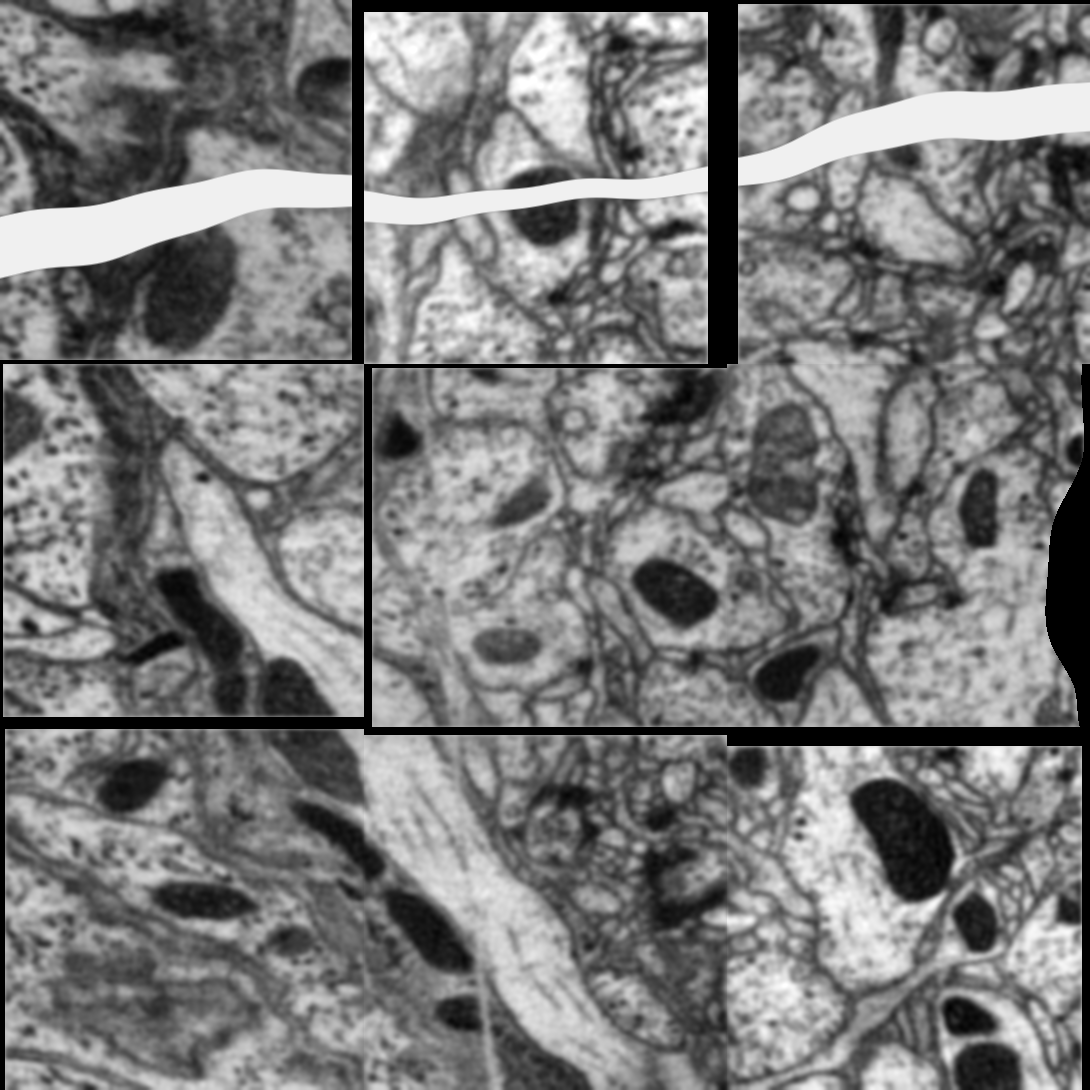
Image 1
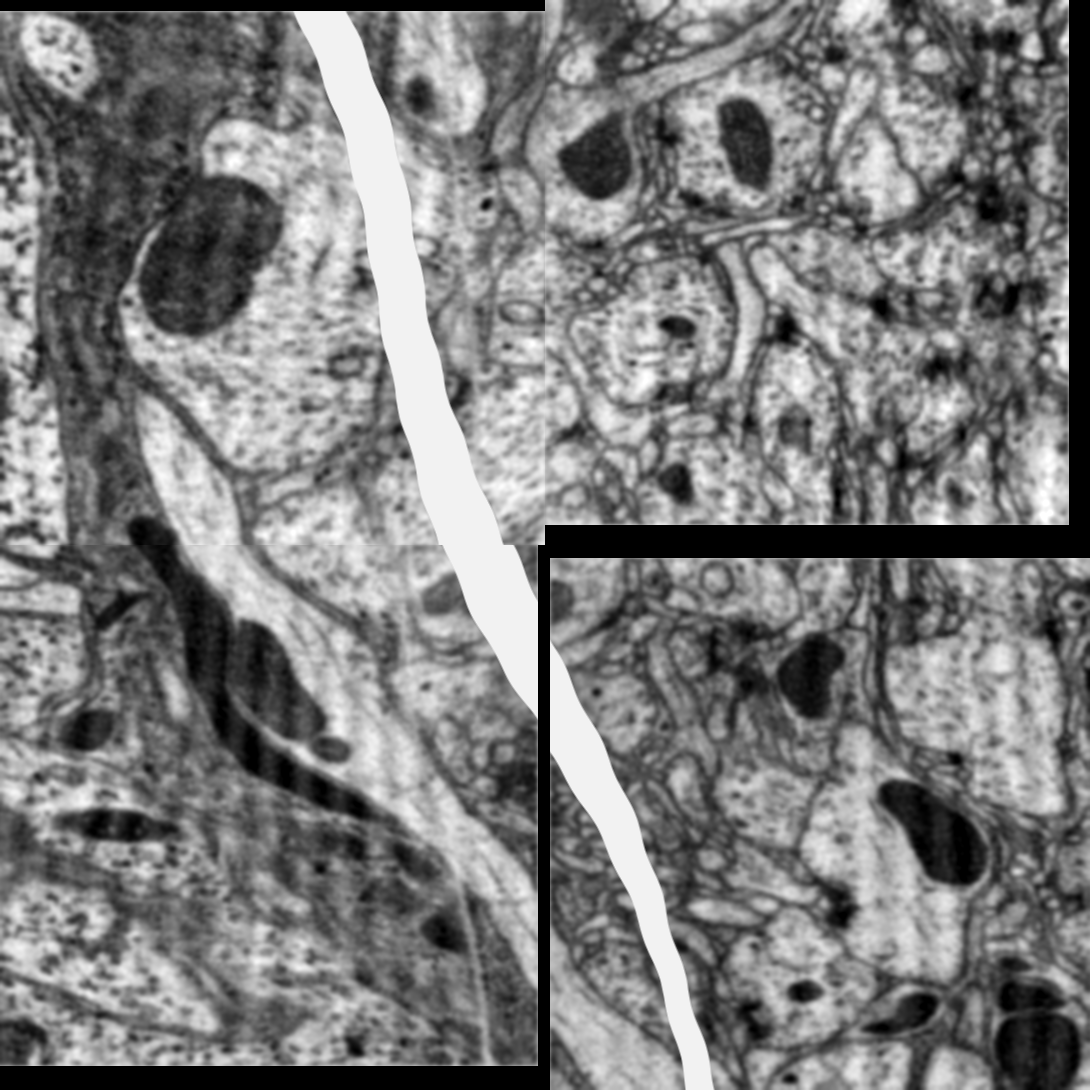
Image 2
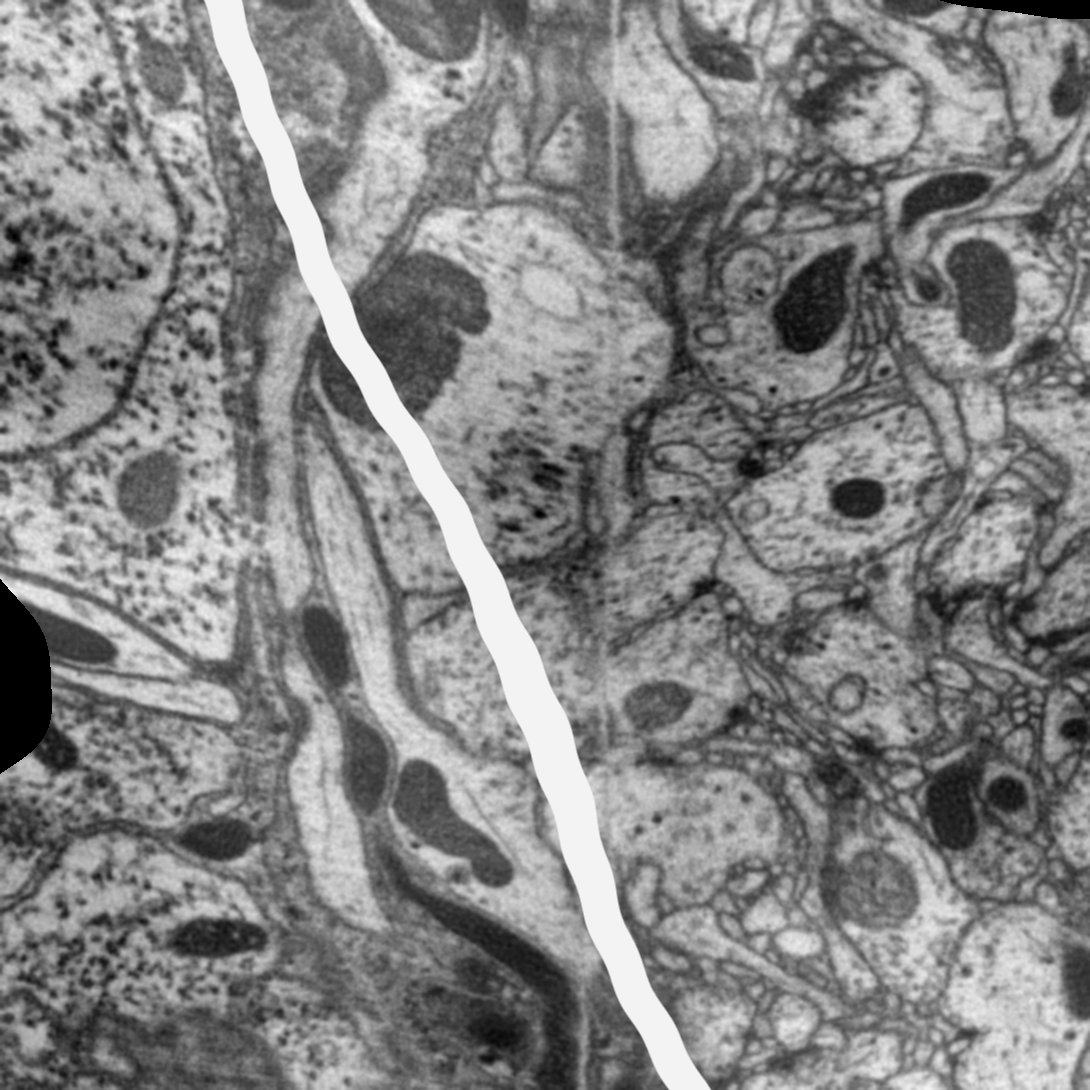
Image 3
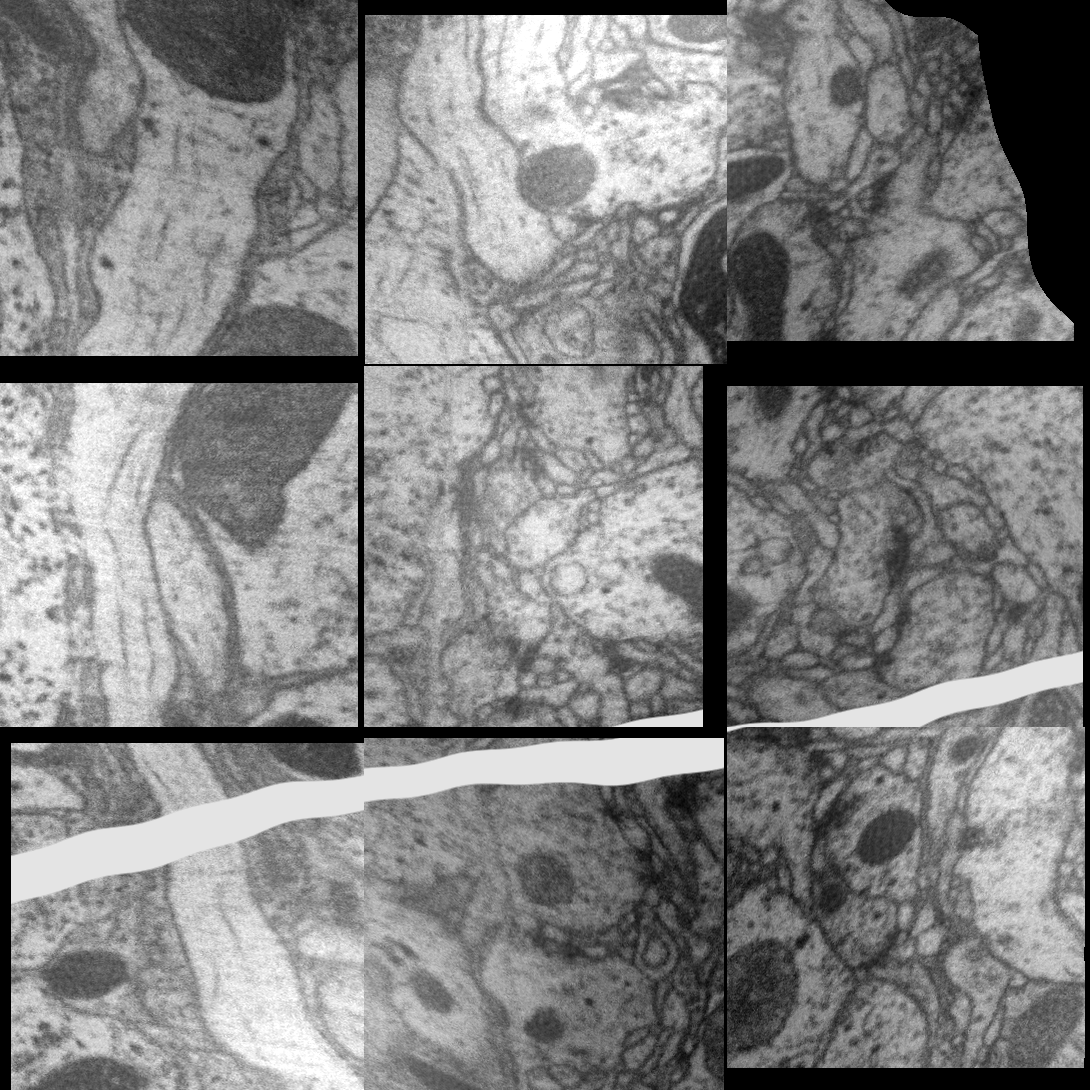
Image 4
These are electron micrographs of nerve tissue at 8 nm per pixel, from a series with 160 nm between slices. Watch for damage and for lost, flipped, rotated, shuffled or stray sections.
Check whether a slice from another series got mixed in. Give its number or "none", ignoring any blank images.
none

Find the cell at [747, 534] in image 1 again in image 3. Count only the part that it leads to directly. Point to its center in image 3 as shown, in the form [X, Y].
[945, 671]

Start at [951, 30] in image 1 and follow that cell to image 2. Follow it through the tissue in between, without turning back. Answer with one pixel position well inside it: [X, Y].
[931, 59]

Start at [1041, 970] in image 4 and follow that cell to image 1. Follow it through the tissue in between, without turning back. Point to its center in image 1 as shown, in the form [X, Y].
[979, 671]

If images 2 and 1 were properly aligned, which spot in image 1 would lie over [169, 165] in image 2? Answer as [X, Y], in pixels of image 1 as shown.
[144, 156]

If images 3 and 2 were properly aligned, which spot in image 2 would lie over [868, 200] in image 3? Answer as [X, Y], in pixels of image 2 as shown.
[646, 48]

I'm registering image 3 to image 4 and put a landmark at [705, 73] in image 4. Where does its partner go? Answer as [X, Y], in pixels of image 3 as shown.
[912, 49]

